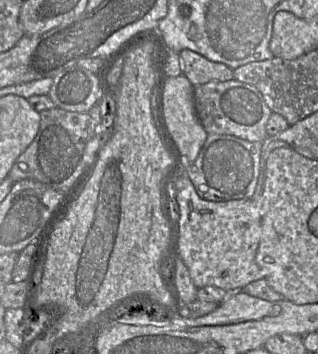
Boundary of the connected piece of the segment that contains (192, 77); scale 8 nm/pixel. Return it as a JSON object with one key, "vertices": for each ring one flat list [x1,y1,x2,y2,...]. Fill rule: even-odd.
{"vertices":[[184,49,179,53,183,64,183,74,193,86,210,81,229,81,234,79,233,70,220,62,213,62,204,56]]}

